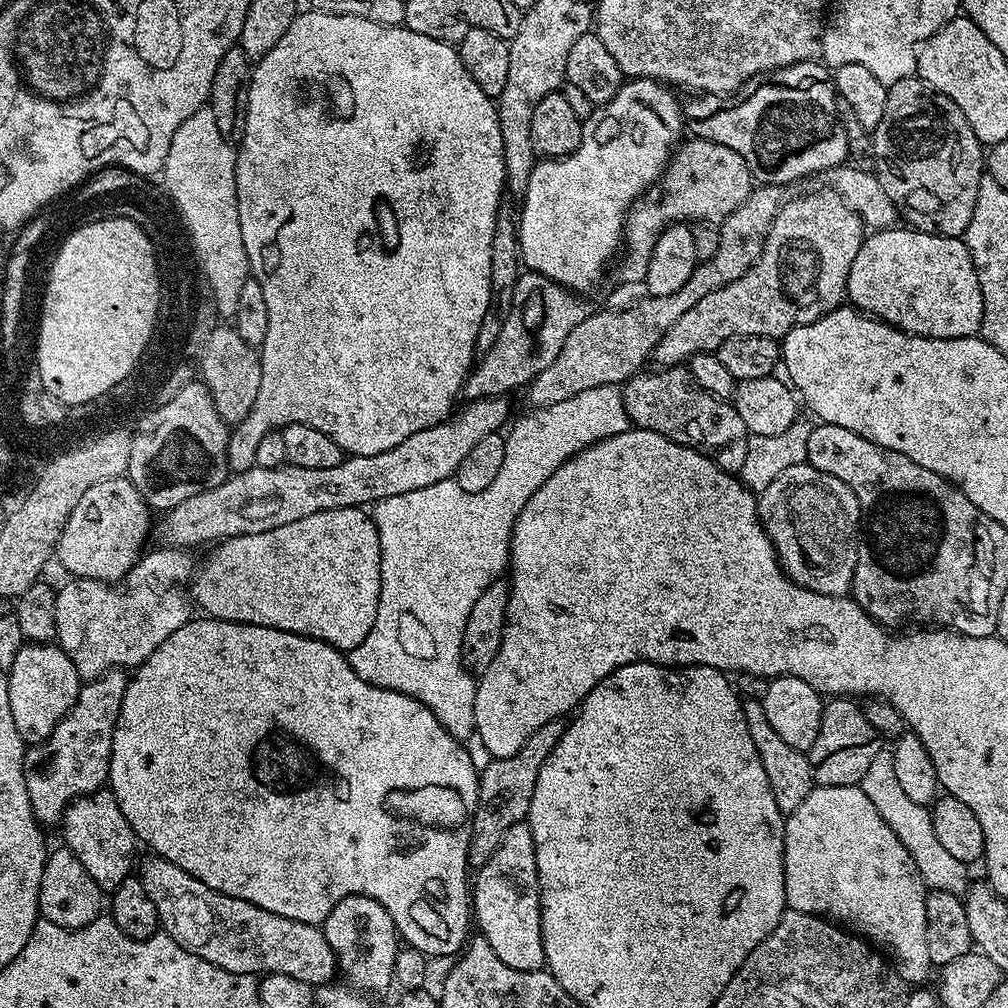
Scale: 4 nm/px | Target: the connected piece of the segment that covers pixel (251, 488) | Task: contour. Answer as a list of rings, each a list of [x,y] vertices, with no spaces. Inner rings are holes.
[[[503,396],[468,400],[460,413],[457,411],[449,415],[447,420],[426,430],[418,430],[418,434],[410,434],[406,442],[390,450],[382,450],[382,454],[348,456],[338,466],[330,466],[326,470],[306,470],[302,466],[287,463],[282,468],[253,466],[244,472],[229,475],[224,483],[210,490],[202,490],[202,494],[194,494],[194,498],[186,498],[186,502],[178,502],[178,506],[167,509],[163,515],[165,517],[161,521],[159,519],[155,525],[155,537],[157,535],[162,539],[159,541],[165,545],[192,550],[195,544],[211,545],[213,542],[227,540],[230,536],[262,534],[278,526],[286,526],[286,522],[298,522],[298,518],[310,518],[310,514],[318,514],[322,510],[374,506],[382,498],[394,498],[394,494],[410,494],[410,490],[422,490],[422,486],[434,486],[434,482],[453,479],[458,466],[462,466],[462,458],[466,458],[470,450],[474,450],[476,443],[482,442],[486,434],[500,432],[503,424],[509,423],[508,402]]]

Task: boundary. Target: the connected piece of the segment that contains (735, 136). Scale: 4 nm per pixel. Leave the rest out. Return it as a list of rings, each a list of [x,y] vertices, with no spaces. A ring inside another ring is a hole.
[[[798,62],[777,68],[770,78],[760,82],[765,84],[749,87],[740,104],[728,104],[712,112],[713,97],[689,95],[689,100],[683,101],[682,115],[693,137],[730,146],[734,154],[742,154],[757,185],[792,184],[815,172],[824,174],[829,168],[839,168],[848,160],[846,130],[838,122],[833,80],[833,73],[823,63]]]

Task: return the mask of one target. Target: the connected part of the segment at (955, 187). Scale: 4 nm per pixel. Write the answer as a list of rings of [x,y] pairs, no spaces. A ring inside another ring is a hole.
[[[913,74],[888,85],[886,111],[882,114],[882,122],[878,122],[878,126],[871,129],[870,135],[872,137],[872,159],[876,177],[880,180],[882,190],[886,190],[890,202],[894,202],[903,223],[915,228],[918,232],[929,232],[935,236],[963,237],[966,226],[970,226],[970,218],[974,214],[974,202],[978,198],[980,179],[986,174],[986,152],[979,138],[974,134],[974,130],[970,130],[970,122],[966,122],[966,114],[962,114],[962,110],[958,110],[958,106],[954,106],[950,97],[934,90],[925,80],[921,80],[919,75]]]

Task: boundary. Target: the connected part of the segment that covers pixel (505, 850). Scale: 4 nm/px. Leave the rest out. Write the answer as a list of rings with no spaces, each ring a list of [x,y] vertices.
[[[528,823],[515,824],[506,830],[498,850],[490,854],[490,862],[486,862],[474,876],[470,888],[470,908],[474,913],[474,924],[479,935],[490,942],[494,954],[506,962],[506,966],[514,966],[514,970],[539,972],[545,967],[544,947],[542,946],[542,922],[540,921],[540,887],[538,886],[538,870],[534,854],[534,838],[530,834]]]

